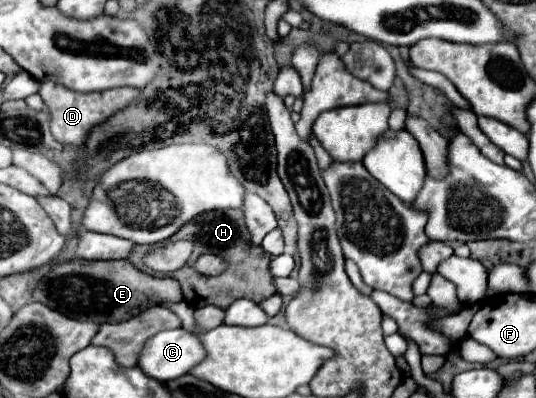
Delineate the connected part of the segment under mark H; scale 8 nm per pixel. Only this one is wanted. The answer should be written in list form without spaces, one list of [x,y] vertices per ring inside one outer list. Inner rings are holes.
[[[229,209],[229,211],[209,211],[203,213],[199,217],[195,217],[193,221],[189,221],[181,231],[175,233],[177,239],[191,239],[195,249],[191,259],[177,271],[167,273],[169,277],[177,279],[181,283],[185,301],[191,307],[203,307],[203,305],[215,305],[215,307],[223,307],[227,309],[235,299],[239,297],[249,297],[255,303],[261,303],[263,299],[275,295],[275,283],[273,283],[273,275],[269,271],[269,261],[271,257],[259,247],[253,245],[249,239],[249,231],[245,227],[245,219],[243,219],[243,211],[239,209]],[[203,253],[215,253],[221,255],[229,267],[225,273],[221,273],[219,277],[205,277],[201,273],[195,271],[195,259]]]

